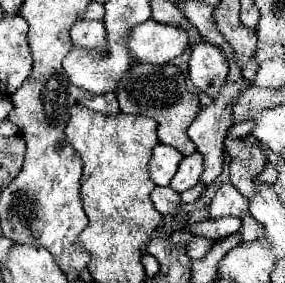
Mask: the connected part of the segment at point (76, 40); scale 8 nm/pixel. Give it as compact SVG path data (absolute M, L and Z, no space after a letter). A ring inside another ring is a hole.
M77 20L71 28L71 40L79 48L103 48L105 46L105 28L101 20Z

